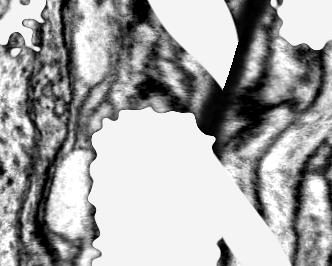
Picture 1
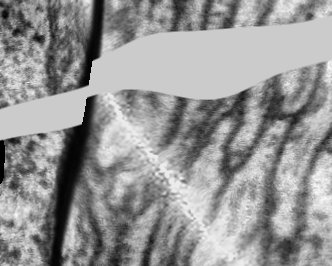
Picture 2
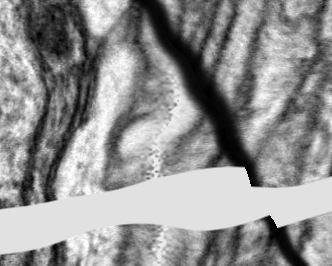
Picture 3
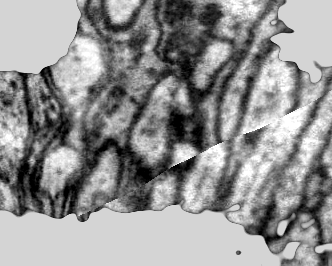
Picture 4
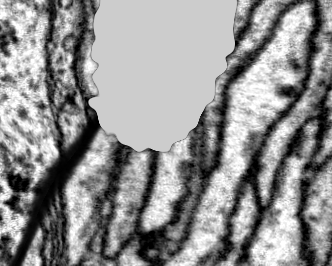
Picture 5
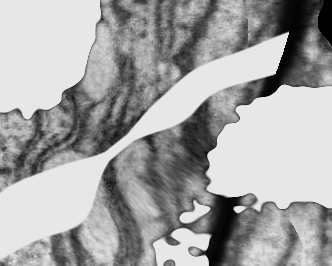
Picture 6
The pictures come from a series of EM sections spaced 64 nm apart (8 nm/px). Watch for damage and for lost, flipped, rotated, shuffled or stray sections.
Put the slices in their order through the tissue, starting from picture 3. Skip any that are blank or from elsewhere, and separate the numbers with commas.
3, 2, 1, 6, 5, 4

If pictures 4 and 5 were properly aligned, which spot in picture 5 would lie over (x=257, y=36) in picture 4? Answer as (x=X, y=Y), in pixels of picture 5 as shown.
(x=259, y=23)

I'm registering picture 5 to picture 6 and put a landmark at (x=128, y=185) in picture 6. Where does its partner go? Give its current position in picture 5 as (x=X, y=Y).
(x=99, y=142)

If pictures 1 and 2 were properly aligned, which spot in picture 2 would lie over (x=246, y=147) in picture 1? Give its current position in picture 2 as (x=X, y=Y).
(x=258, y=165)

